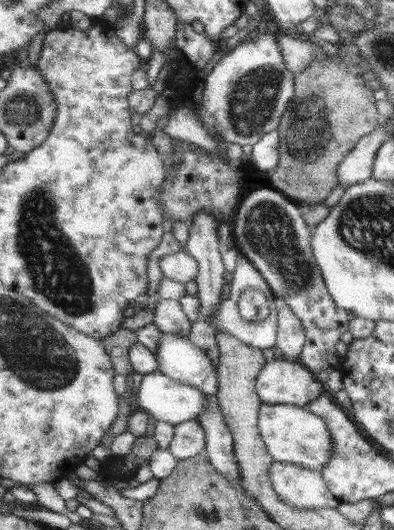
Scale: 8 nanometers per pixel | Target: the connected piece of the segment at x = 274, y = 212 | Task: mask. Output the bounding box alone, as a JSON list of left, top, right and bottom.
[230,183,349,375]

